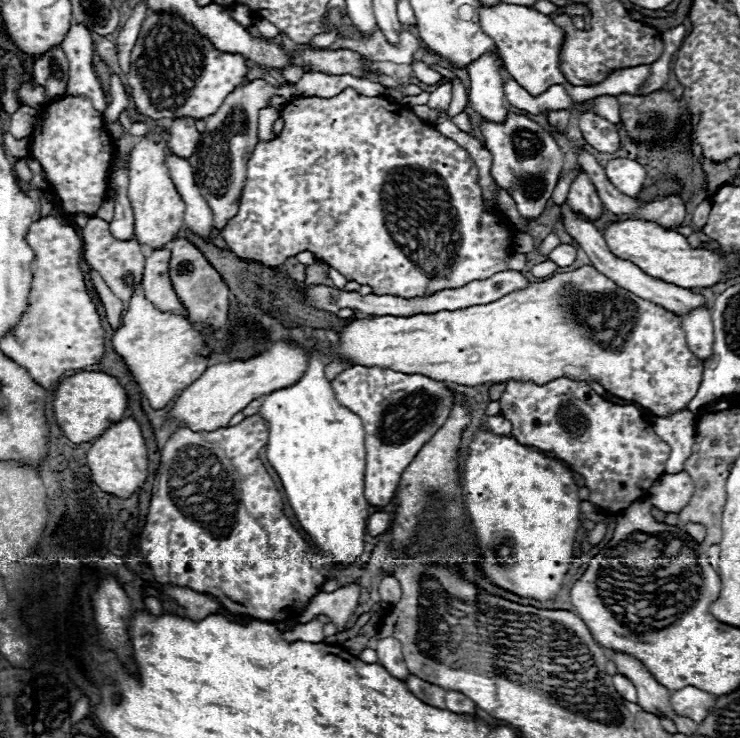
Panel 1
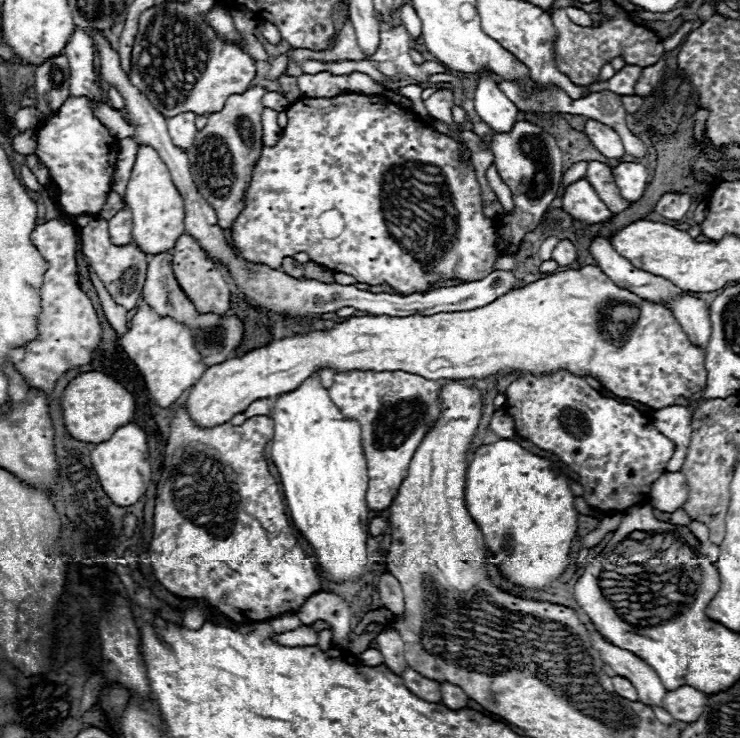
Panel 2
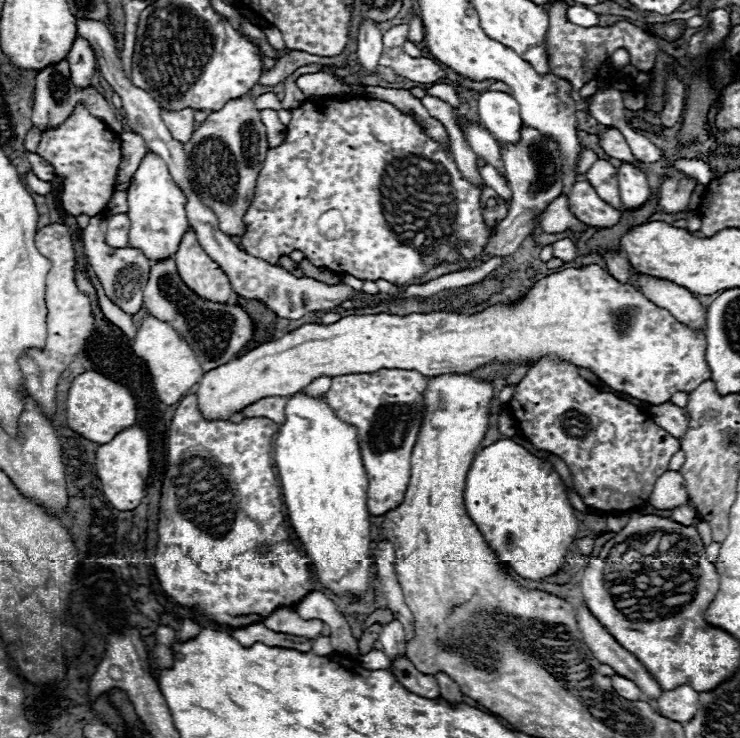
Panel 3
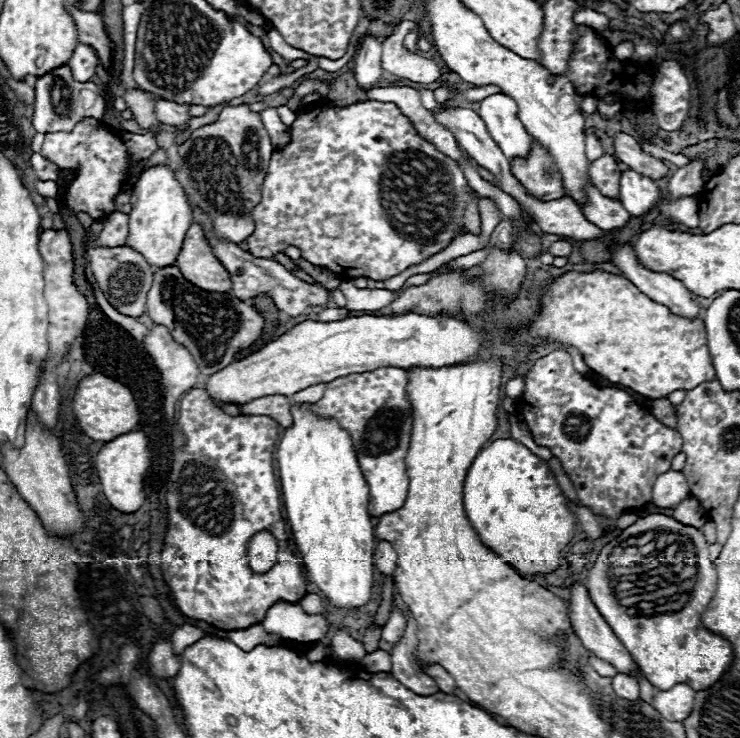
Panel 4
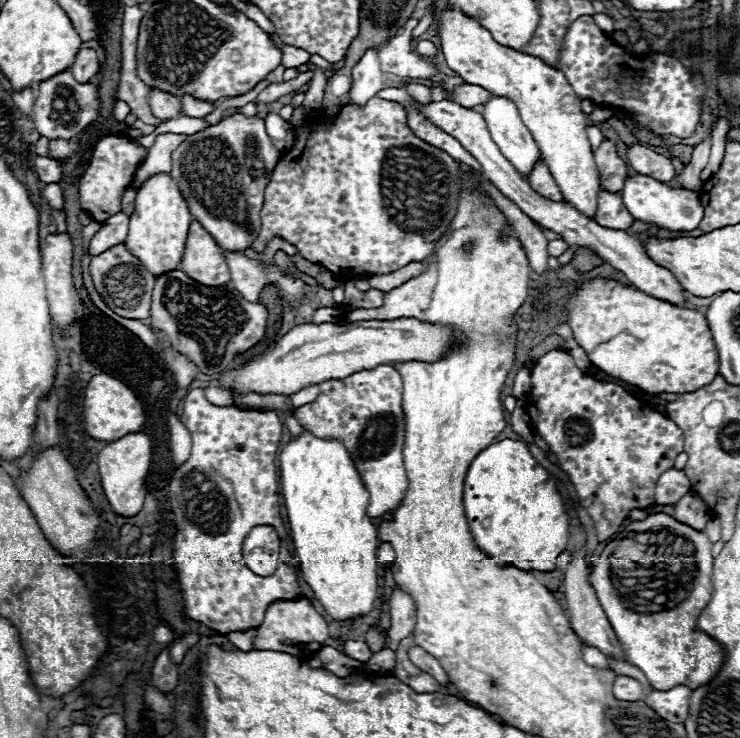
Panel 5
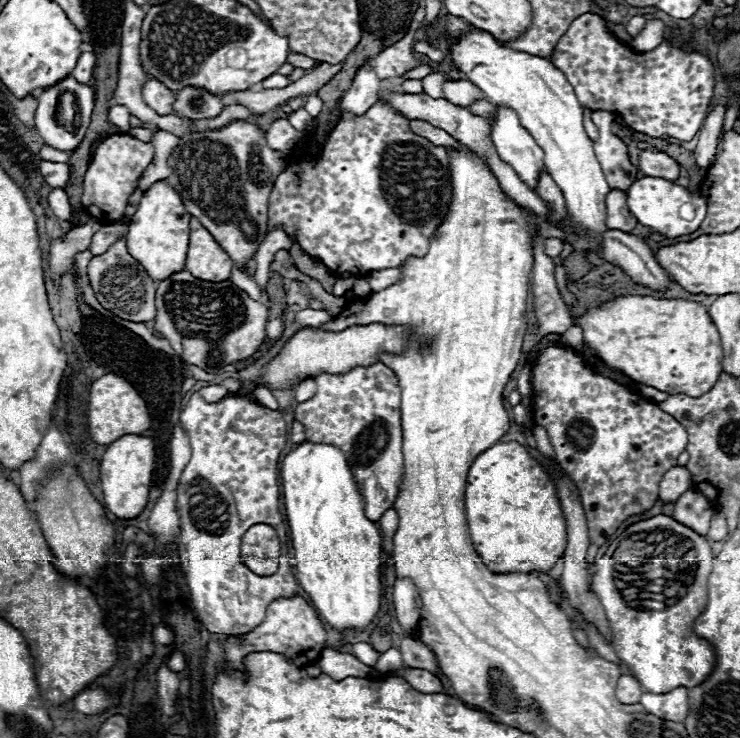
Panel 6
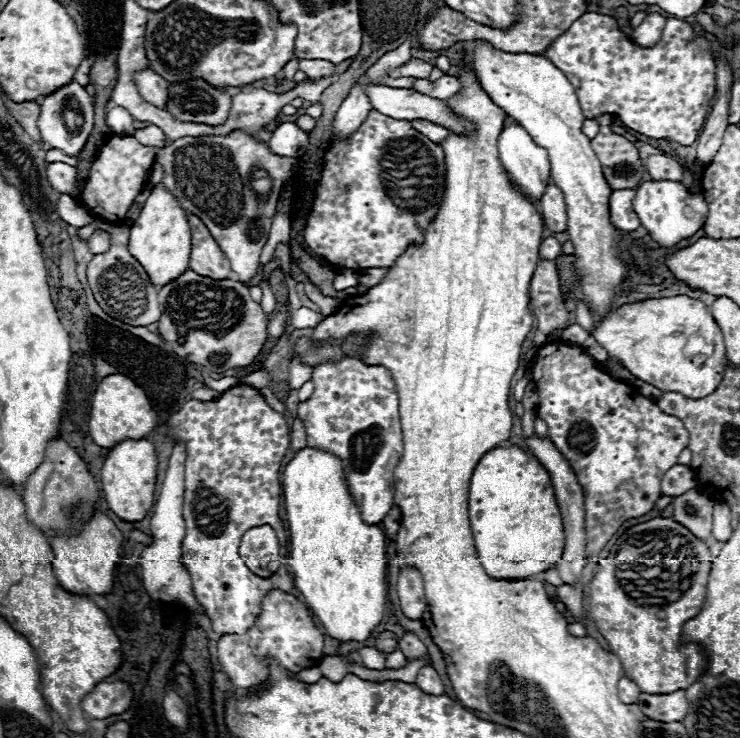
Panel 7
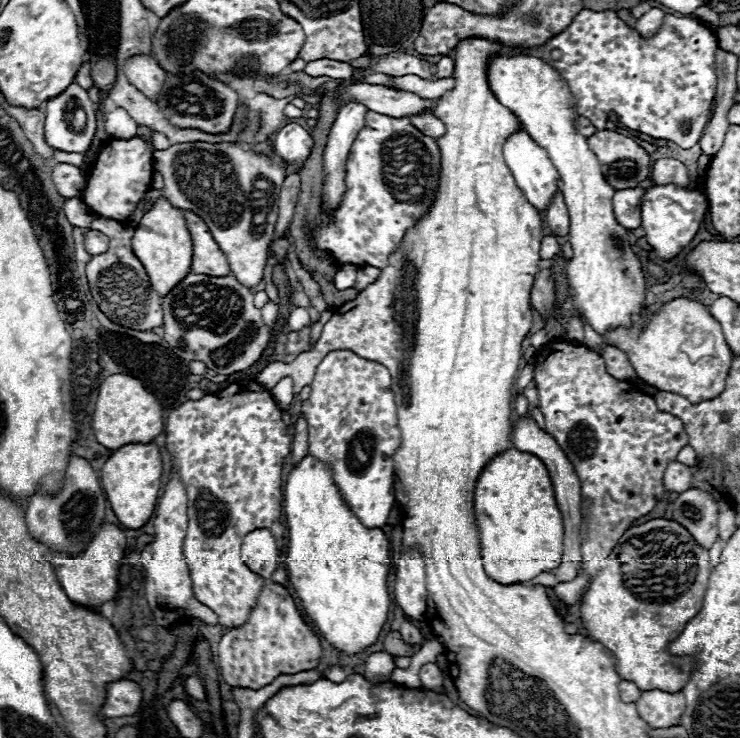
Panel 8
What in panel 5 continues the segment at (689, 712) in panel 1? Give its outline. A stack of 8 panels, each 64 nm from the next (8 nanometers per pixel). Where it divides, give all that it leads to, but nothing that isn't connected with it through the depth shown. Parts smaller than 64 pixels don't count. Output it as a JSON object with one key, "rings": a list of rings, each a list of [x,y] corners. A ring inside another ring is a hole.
{"rings":[[[674,686],[666,692],[654,690],[644,698],[644,702],[668,722],[684,722],[688,718],[690,694],[692,690],[688,686]]]}

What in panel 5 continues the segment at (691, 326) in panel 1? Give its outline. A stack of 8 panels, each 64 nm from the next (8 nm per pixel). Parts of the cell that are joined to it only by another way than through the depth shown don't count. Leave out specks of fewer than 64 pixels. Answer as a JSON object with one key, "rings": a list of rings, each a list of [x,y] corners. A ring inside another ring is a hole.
{"rings":[[[442,100],[442,102],[432,102],[428,106],[420,104],[422,112],[426,114],[428,120],[432,120],[432,124],[436,124],[438,128],[444,128],[444,132],[448,132],[450,136],[456,136],[456,140],[460,140],[460,144],[464,144],[464,150],[470,152],[480,166],[486,172],[486,178],[504,194],[508,196],[526,216],[530,216],[538,226],[552,230],[556,234],[562,236],[564,242],[568,242],[572,248],[574,246],[588,246],[594,252],[598,252],[608,264],[612,264],[616,270],[624,272],[626,280],[636,286],[638,290],[642,290],[644,294],[676,304],[676,306],[688,306],[686,298],[682,296],[684,288],[680,286],[680,282],[674,278],[672,272],[668,272],[666,268],[656,266],[644,252],[642,242],[634,236],[628,236],[624,230],[610,230],[610,228],[602,228],[598,226],[594,220],[588,220],[586,216],[582,216],[580,212],[576,212],[576,208],[572,208],[572,204],[568,204],[566,200],[562,202],[552,202],[552,200],[544,200],[540,194],[536,194],[530,184],[516,172],[516,168],[512,168],[512,164],[502,156],[502,152],[498,150],[498,146],[492,142],[488,126],[482,118],[480,112],[474,112],[472,108],[464,108],[460,104],[454,104],[450,100]]]}

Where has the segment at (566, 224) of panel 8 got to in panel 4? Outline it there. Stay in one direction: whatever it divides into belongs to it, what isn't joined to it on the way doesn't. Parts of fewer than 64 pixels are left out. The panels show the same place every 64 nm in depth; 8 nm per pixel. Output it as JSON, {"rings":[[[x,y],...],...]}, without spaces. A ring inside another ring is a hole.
{"rings":[[[532,140],[532,152],[528,158],[512,158],[510,168],[512,176],[524,184],[524,190],[530,196],[536,196],[544,202],[564,196],[560,172],[556,172],[556,162],[536,140]]]}

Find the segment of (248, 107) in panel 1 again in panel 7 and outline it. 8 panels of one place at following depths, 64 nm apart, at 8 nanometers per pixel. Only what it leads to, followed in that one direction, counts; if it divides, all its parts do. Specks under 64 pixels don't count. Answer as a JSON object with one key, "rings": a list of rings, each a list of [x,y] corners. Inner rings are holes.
{"rings":[[[234,130],[228,136],[184,136],[158,150],[156,162],[166,170],[162,184],[186,212],[206,224],[240,282],[250,282],[260,268],[258,258],[268,240],[282,182],[294,174],[296,160],[272,154],[246,130]]]}

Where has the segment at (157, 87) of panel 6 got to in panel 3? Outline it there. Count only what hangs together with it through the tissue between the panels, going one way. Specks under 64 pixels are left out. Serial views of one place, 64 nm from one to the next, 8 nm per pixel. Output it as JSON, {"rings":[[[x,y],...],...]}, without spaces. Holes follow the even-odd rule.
{"rings":[[[184,108],[178,112],[162,110],[162,118],[164,118],[164,124],[168,126],[168,130],[172,132],[172,138],[180,140],[182,144],[186,144],[192,138],[192,132],[196,132],[194,110],[190,110],[190,108]]]}

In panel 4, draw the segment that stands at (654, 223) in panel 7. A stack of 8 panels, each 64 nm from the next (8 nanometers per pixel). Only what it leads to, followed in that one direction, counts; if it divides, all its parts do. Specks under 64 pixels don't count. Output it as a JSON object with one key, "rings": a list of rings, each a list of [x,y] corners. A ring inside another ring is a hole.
{"rings":[[[632,168],[622,170],[620,176],[620,202],[632,216],[650,212],[660,198],[660,192],[652,178],[634,172]],[[694,196],[680,198],[676,202],[662,200],[660,212],[678,224],[686,224],[688,228],[698,228],[698,224],[700,224],[700,214],[698,214],[700,210],[698,210],[698,202]]]}

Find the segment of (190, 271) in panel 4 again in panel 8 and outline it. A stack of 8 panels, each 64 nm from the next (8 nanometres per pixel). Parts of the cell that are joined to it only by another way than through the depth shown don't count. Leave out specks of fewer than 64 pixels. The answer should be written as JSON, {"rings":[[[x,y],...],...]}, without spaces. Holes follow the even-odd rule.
{"rings":[[[184,212],[188,232],[192,236],[192,272],[206,276],[230,276],[230,266],[216,240],[212,238],[208,226],[194,212]]]}

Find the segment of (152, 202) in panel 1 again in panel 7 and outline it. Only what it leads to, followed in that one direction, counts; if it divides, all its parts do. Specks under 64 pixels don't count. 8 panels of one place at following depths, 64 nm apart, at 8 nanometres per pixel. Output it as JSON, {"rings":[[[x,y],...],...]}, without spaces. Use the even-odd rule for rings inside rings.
{"rings":[[[164,186],[152,188],[148,200],[142,206],[140,216],[130,226],[128,250],[132,252],[132,256],[136,256],[136,260],[140,260],[152,284],[156,286],[164,286],[188,270],[188,260],[190,260],[188,212],[180,208],[178,200]]]}

